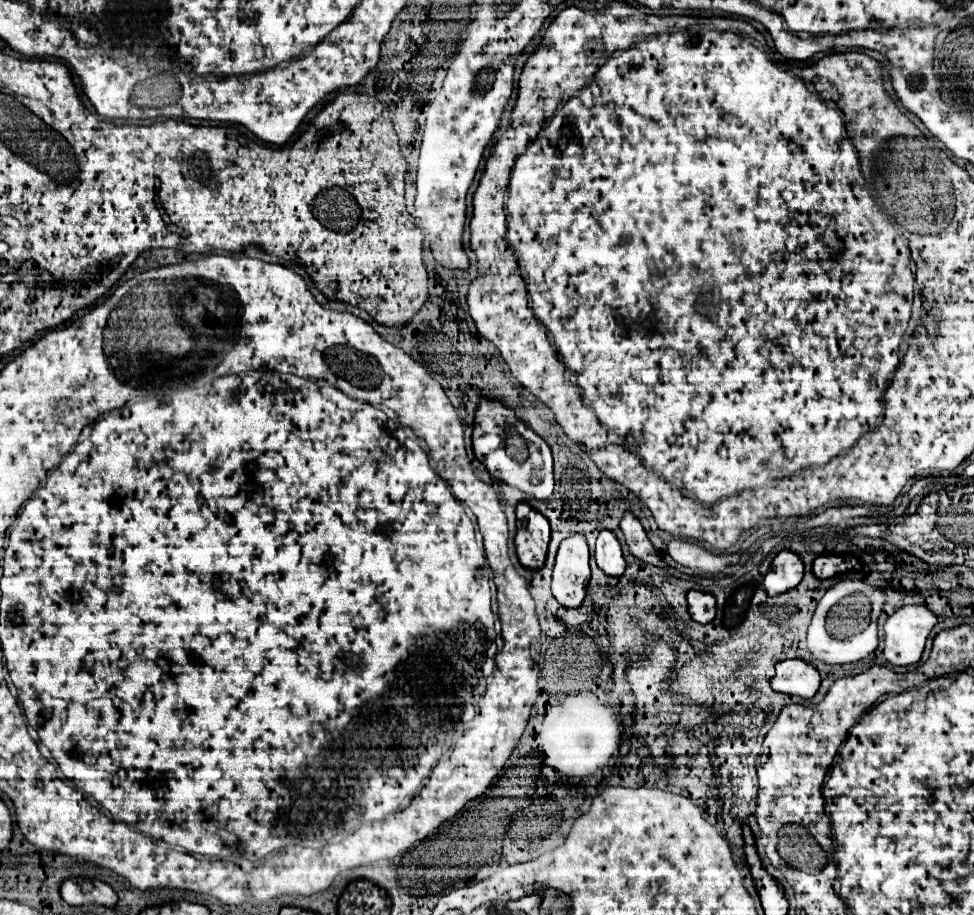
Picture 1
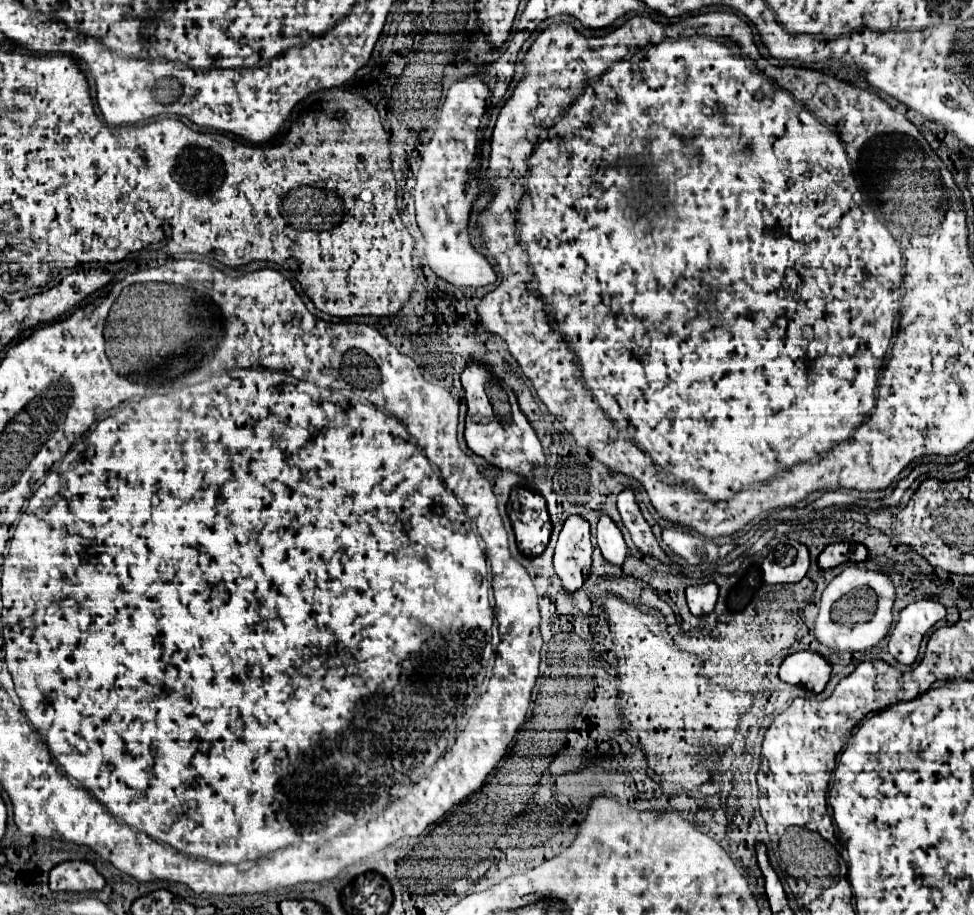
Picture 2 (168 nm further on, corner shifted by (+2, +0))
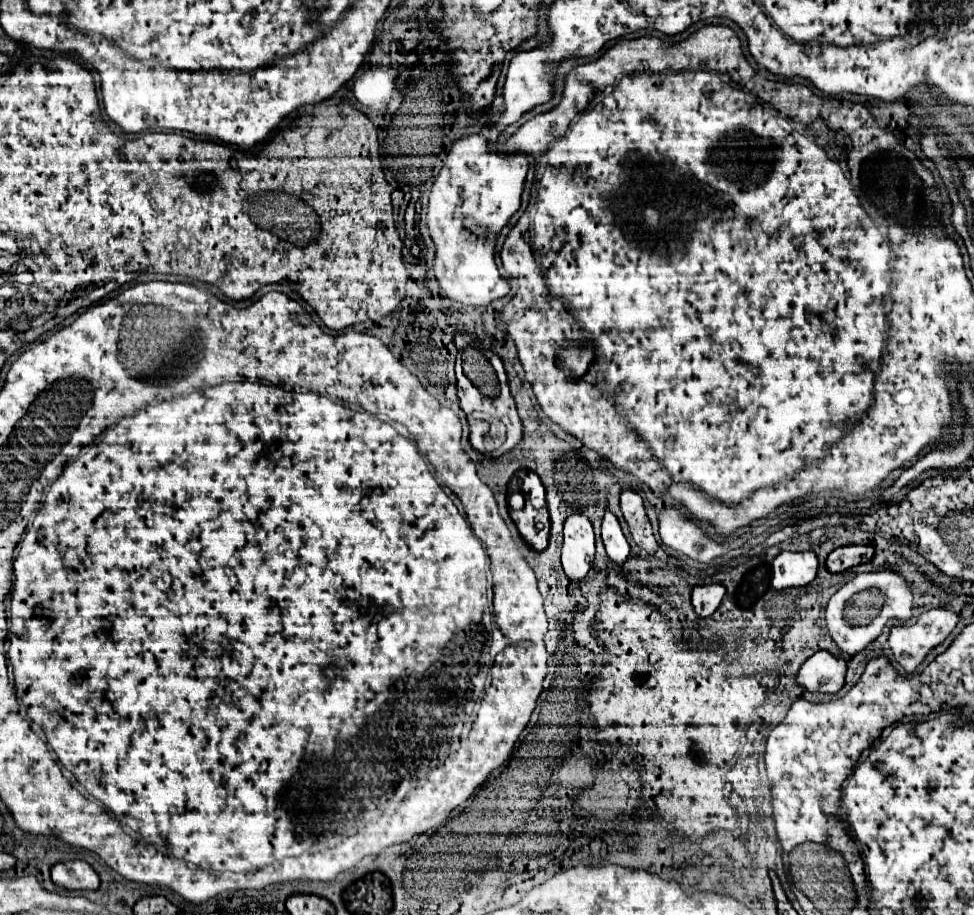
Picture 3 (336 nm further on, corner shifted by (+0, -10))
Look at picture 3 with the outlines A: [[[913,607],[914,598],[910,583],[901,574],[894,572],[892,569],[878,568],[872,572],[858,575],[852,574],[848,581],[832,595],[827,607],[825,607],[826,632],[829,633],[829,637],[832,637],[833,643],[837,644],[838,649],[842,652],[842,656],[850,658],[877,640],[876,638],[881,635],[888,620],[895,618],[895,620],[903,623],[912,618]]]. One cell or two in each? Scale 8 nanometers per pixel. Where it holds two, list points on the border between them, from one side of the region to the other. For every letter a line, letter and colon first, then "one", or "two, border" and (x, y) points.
A: one

